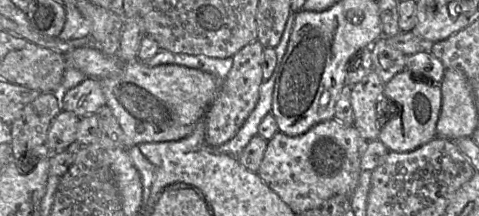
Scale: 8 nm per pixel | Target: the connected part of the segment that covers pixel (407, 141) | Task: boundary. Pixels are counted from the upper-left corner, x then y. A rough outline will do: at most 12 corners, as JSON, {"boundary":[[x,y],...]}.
{"boundary":[[405,69],[385,84],[378,139],[411,152],[437,136],[440,85]]}

